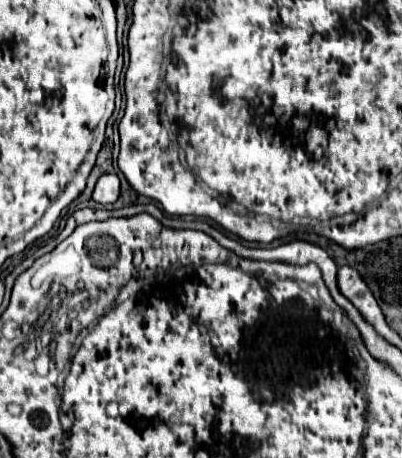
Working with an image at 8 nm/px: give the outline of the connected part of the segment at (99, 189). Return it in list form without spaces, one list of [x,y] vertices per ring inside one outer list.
[[[104,174],[100,176],[100,180],[96,182],[96,188],[94,188],[94,200],[98,204],[112,204],[116,202],[116,198],[120,196],[120,178],[116,174]]]

